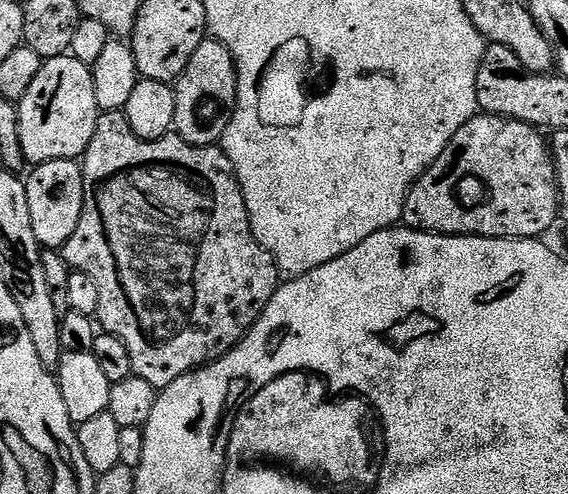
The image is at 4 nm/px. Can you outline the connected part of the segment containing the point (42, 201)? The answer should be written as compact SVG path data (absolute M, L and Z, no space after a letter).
M53 160L33 165L25 177L28 214L32 214L32 230L46 250L61 250L76 234L80 214L84 210L84 178L78 160Z

